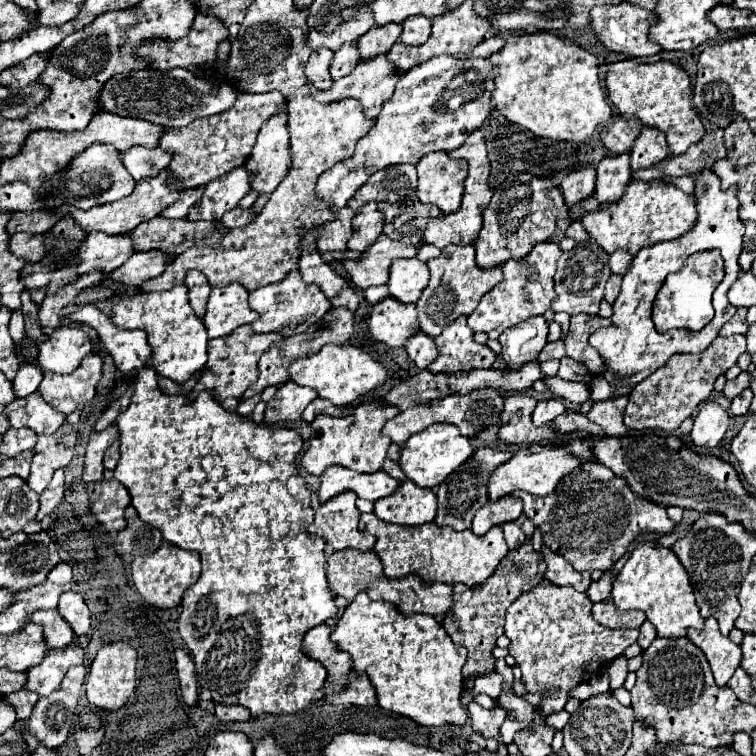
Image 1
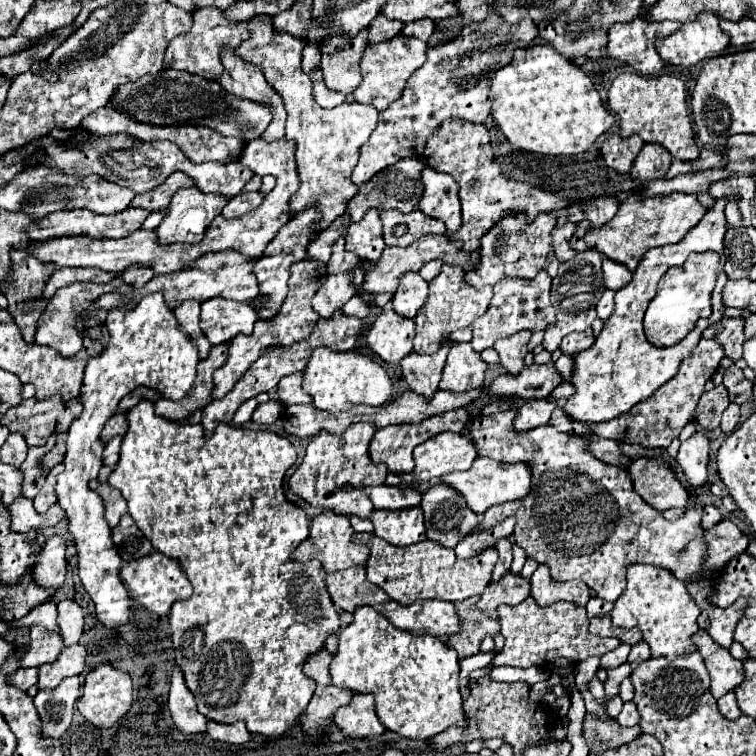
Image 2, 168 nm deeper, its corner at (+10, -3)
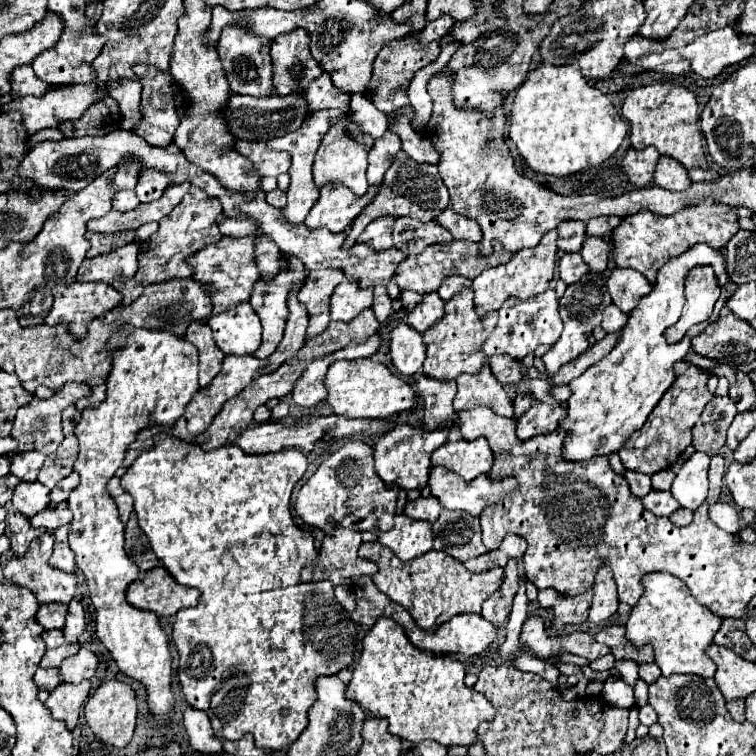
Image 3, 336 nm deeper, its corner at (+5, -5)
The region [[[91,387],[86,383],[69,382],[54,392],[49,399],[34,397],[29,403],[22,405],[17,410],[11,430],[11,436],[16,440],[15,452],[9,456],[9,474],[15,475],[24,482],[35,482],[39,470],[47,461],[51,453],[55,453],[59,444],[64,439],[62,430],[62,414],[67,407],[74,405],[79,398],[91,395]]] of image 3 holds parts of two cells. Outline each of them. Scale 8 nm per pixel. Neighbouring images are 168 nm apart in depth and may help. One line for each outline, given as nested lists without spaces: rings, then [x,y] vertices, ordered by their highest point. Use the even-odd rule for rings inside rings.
[[[65,383],[63,387],[54,392],[53,397],[39,399],[33,396],[29,403],[19,407],[11,430],[11,436],[17,442],[15,452],[39,451],[46,455],[46,457],[51,455],[51,453],[55,453],[59,444],[64,439],[62,430],[63,410],[74,405],[79,398],[87,398],[91,395],[91,389],[86,383]]]
[[[39,451],[14,452],[9,458],[9,474],[24,482],[35,482],[39,470],[47,461],[46,455]]]

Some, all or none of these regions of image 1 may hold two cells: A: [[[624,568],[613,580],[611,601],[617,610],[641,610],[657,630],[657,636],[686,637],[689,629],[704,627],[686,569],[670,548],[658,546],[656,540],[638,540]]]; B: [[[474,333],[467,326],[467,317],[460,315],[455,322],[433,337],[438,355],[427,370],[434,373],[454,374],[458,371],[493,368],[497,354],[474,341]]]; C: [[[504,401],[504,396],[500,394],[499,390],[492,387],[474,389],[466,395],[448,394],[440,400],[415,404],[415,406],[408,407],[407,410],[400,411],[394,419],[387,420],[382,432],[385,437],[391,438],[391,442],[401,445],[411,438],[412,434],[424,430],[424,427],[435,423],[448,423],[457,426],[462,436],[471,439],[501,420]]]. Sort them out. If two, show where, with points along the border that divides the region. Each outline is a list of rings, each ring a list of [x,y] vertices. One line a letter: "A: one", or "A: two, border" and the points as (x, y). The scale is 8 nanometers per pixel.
A: one
B: one
C: one

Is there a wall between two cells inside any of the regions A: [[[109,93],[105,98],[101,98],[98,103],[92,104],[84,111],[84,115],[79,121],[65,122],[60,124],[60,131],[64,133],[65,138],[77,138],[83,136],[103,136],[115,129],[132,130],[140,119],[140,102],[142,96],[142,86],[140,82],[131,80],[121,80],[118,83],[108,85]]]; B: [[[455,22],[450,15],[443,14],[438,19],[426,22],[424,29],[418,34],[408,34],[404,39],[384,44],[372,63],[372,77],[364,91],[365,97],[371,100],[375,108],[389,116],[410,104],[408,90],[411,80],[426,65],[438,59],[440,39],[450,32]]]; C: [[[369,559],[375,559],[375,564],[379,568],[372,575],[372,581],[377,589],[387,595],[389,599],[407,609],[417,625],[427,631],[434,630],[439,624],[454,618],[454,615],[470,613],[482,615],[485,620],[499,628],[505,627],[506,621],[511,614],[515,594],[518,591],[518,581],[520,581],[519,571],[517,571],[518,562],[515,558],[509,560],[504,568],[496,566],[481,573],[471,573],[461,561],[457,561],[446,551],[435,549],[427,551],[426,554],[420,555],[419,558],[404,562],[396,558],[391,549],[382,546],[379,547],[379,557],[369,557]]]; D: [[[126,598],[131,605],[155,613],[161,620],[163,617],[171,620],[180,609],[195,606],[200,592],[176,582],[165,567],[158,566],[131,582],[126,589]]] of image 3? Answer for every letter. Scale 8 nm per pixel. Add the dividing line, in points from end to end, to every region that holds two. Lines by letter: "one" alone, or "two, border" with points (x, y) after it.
A: two, border (108, 96), (116, 102), (119, 108), (120, 127)
B: two, border (416, 34), (416, 37), (422, 43), (435, 40), (439, 42)
C: two, border (504, 568), (503, 578), (498, 588), (481, 604), (480, 614)
D: one

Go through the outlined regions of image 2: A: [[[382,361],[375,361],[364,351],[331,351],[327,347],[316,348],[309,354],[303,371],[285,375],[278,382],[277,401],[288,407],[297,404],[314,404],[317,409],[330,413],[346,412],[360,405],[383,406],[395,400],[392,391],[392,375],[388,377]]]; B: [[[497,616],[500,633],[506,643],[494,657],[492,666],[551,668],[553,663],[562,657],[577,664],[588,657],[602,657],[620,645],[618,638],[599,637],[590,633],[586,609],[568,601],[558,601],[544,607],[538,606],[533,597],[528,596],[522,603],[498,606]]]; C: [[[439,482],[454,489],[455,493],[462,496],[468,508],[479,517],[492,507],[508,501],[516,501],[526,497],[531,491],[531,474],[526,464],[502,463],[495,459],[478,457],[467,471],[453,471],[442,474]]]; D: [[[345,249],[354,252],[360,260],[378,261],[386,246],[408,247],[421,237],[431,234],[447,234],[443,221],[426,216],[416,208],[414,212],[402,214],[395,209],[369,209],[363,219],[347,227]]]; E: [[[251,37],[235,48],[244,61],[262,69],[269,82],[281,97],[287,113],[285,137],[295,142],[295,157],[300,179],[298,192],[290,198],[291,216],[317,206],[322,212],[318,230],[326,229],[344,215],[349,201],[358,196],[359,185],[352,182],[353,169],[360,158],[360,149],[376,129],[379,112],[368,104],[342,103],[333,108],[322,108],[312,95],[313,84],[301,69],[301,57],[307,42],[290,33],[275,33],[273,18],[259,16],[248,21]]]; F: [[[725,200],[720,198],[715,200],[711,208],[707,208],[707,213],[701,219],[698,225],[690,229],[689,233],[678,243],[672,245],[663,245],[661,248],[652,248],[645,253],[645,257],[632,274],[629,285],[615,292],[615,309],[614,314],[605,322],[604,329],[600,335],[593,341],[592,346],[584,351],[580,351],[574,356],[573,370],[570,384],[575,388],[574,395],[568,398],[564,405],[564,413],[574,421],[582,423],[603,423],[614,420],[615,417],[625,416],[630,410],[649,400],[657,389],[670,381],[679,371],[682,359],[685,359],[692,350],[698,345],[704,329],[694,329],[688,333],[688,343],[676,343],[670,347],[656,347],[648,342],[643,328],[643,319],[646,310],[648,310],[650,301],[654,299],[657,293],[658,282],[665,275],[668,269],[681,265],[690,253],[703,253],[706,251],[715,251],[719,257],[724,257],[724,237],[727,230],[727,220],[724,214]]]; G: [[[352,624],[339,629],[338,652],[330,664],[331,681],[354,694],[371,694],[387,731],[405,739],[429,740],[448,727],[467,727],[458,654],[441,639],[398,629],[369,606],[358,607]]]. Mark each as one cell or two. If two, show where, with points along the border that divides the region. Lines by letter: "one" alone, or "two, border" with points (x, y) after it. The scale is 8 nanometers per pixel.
A: two, border (303, 371), (301, 386), (311, 396), (313, 403)
B: one
C: one
D: two, border (381, 210), (379, 212), (379, 219), (382, 226), (382, 237), (387, 245)
E: one
F: one
G: one

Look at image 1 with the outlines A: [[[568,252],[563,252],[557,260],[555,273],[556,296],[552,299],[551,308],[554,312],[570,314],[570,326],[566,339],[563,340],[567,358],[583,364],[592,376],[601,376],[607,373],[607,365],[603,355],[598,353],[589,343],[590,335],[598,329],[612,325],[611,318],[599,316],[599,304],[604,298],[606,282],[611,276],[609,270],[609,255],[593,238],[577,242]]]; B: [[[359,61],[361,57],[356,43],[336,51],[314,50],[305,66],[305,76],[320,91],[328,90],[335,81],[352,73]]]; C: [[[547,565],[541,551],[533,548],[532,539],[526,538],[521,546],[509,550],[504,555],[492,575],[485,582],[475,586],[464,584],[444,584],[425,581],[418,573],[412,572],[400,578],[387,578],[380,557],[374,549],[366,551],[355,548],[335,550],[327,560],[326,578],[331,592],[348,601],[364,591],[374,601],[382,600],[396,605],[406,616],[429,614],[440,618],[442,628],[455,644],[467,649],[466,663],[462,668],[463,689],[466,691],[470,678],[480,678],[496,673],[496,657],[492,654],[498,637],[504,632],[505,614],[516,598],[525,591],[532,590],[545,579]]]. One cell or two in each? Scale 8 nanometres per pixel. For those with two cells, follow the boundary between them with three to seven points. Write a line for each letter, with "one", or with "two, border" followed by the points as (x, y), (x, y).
A: two, border (597, 315), (581, 312), (575, 313), (571, 317)
B: two, border (333, 51), (331, 62), (328, 66), (328, 73), (334, 81)
C: two, border (452, 585), (451, 606), (439, 617)

